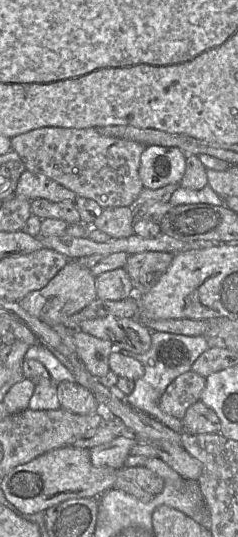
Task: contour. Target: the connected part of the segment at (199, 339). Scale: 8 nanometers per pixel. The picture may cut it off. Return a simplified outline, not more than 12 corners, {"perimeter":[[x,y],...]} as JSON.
{"perimeter":[[152,331],[144,366],[126,401],[182,434],[163,412],[168,385],[209,348],[202,335]]}

